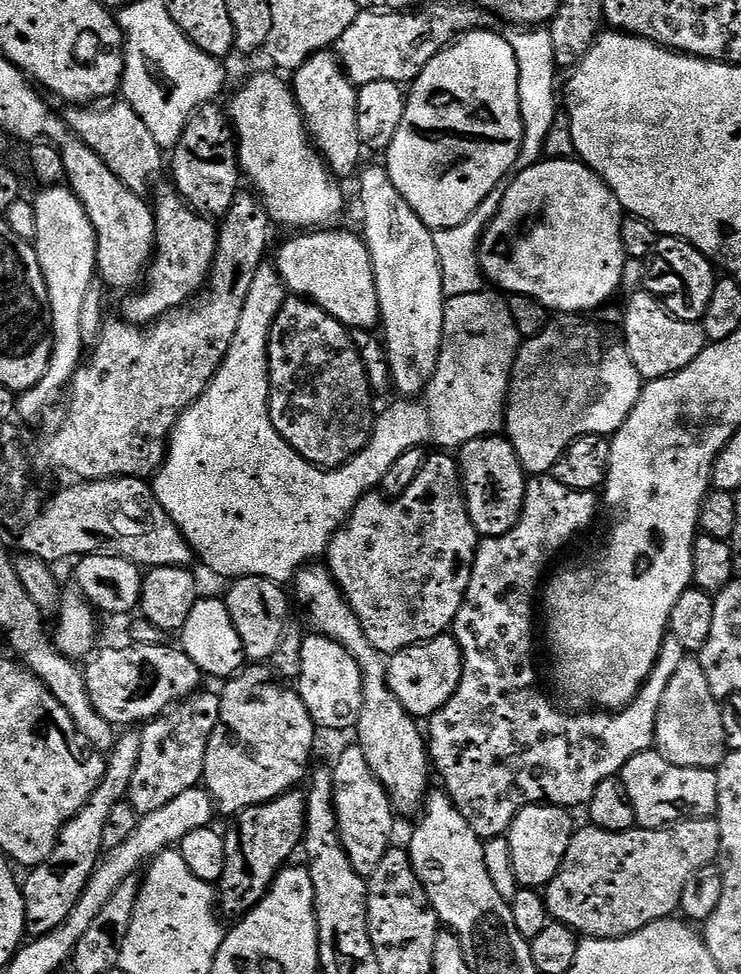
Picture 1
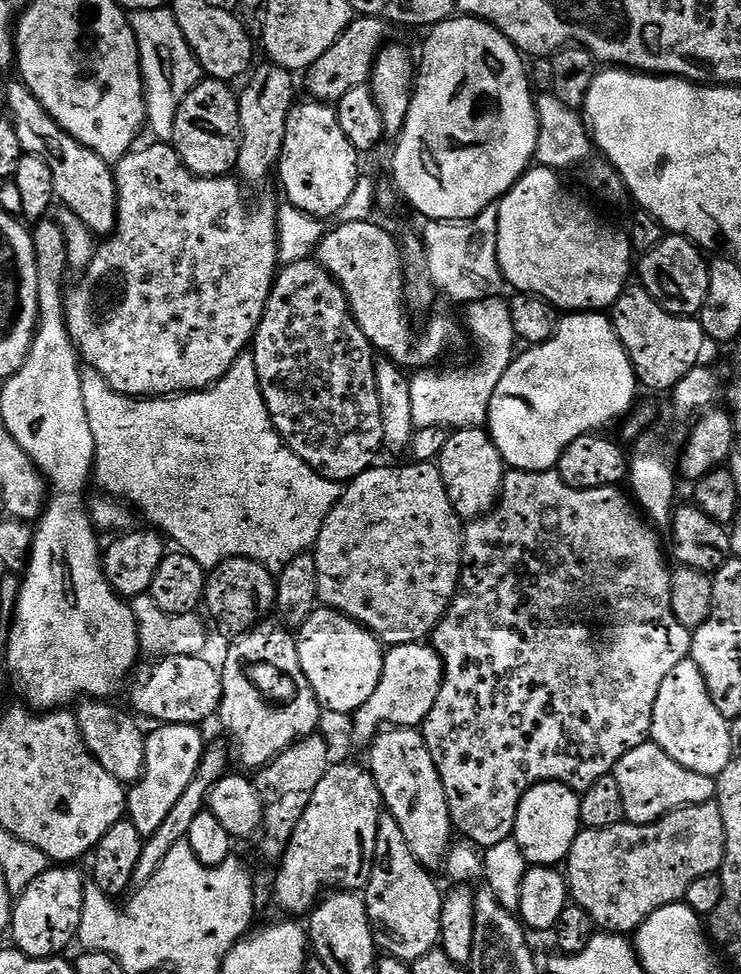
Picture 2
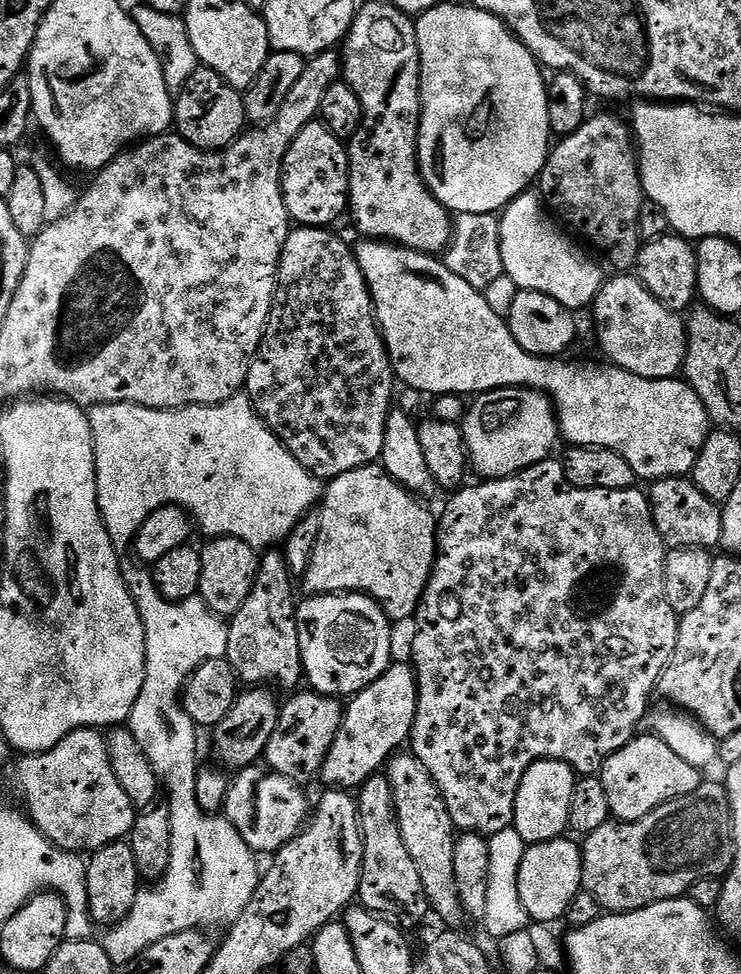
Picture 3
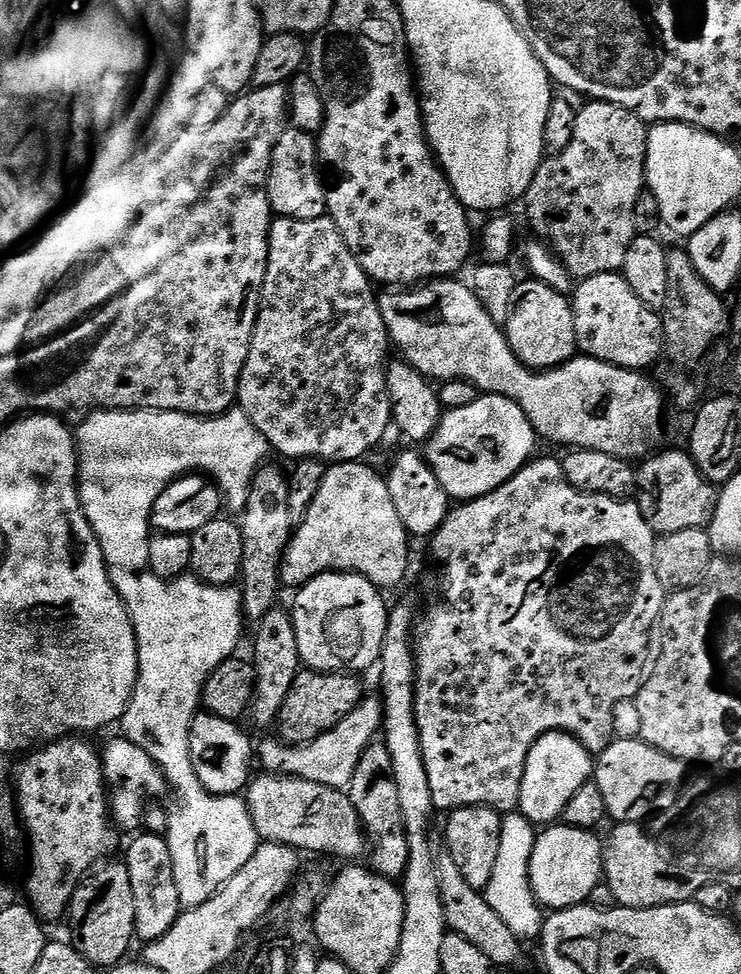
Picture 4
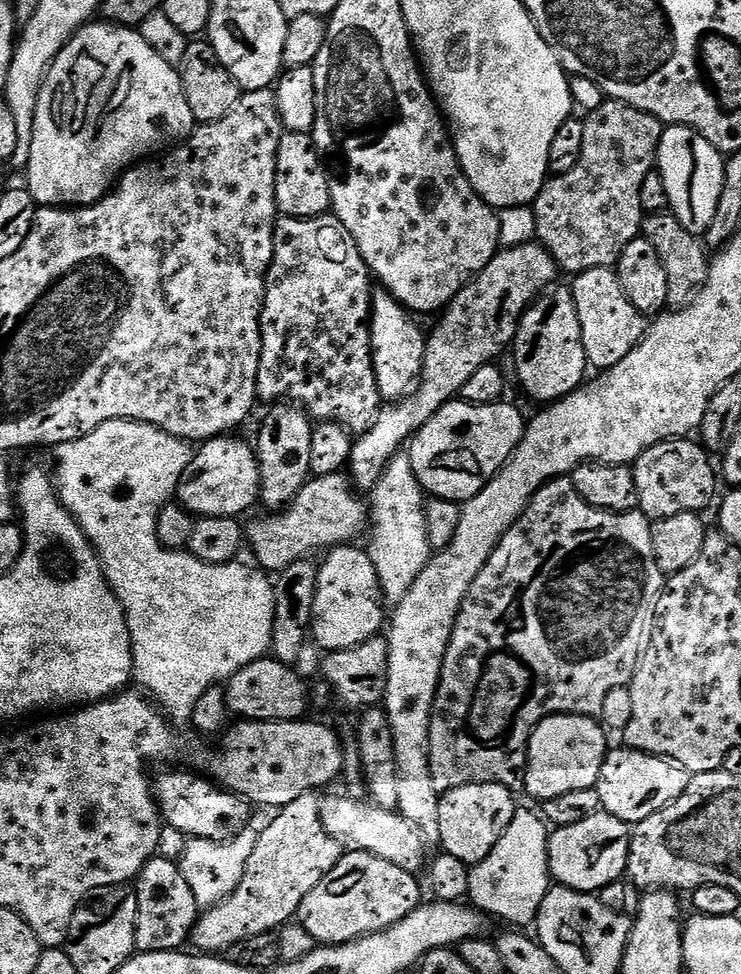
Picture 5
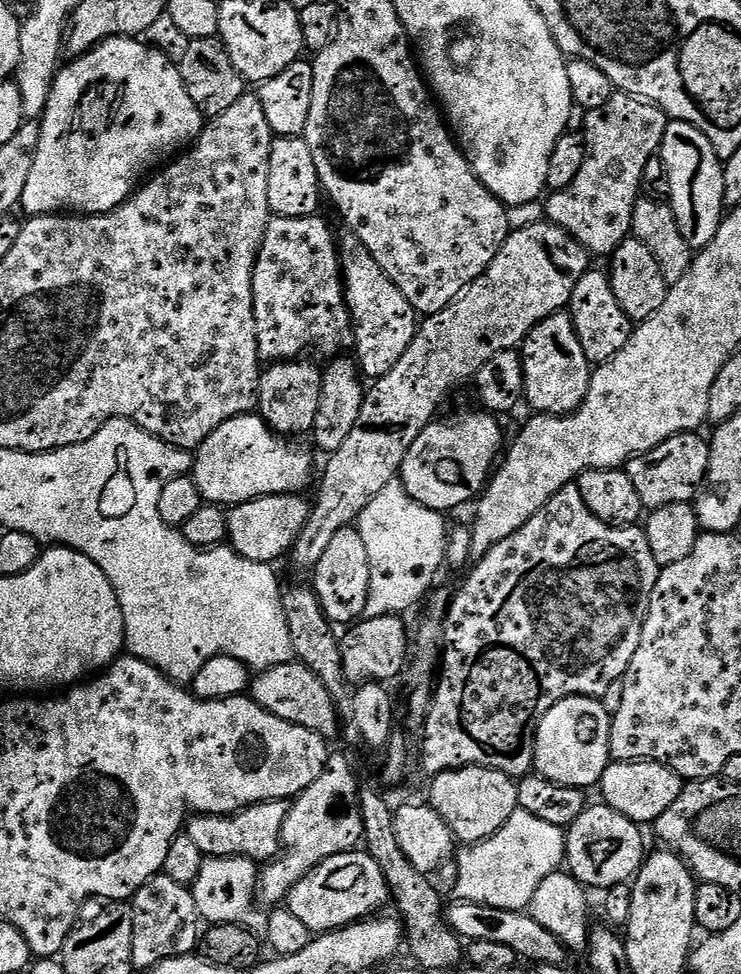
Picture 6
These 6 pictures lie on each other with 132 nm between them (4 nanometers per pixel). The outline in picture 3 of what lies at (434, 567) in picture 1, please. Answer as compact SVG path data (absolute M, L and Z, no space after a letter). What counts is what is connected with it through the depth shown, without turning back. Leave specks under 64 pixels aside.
M381 466L355 468L331 477L318 508L318 546L302 578L305 593L360 592L376 601L389 620L411 621L436 565L438 520L424 504Z

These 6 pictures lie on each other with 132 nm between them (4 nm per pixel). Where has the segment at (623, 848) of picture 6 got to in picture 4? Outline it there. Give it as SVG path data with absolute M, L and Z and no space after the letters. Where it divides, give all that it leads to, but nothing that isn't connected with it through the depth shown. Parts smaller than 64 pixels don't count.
M560 822L548 826L536 837L534 854L530 854L530 886L536 901L548 910L573 908L590 898L590 890L602 883L604 845L595 831L570 828Z

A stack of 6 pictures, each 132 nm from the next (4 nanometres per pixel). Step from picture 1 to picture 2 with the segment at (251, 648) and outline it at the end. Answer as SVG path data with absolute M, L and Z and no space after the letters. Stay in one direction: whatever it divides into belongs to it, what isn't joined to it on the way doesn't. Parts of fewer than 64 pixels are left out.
M230 558L208 572L202 604L205 609L208 607L207 619L216 623L216 628L222 635L228 636L227 638L245 636L261 620L273 615L276 606L276 576L273 569L250 558Z

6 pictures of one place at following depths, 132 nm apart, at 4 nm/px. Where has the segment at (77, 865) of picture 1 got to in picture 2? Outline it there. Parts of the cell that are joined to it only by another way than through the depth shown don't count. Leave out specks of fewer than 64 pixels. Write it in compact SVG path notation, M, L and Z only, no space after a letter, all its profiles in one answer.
M49 866L24 892L15 897L10 925L11 943L30 958L50 958L67 953L72 939L82 932L86 876L76 866Z

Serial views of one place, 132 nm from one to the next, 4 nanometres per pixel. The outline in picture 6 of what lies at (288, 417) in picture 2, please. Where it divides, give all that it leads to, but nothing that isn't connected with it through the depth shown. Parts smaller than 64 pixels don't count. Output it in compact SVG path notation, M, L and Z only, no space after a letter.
M320 214L306 218L272 216L268 221L252 279L254 322L261 361L295 360L303 357L307 348L317 348L324 358L332 358L341 349L353 347L352 316L348 312L348 301L344 299L338 240L332 237L332 228L322 217Z

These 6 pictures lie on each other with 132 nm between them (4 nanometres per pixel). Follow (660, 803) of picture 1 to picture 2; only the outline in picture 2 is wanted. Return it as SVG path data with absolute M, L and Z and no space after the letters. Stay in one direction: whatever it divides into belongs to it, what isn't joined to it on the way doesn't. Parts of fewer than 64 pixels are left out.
M651 742L630 750L616 764L614 773L622 793L622 810L629 824L653 824L679 808L711 804L716 799L717 777L696 774L680 766Z

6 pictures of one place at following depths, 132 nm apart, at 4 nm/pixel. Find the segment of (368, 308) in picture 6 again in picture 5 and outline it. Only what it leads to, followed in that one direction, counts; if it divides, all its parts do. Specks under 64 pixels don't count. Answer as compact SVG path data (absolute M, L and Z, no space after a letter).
M376 290L372 293L372 317L368 319L372 335L372 361L378 378L380 395L385 401L407 400L418 387L420 372L424 369L426 354L425 329L420 329L412 320L407 308L388 292Z

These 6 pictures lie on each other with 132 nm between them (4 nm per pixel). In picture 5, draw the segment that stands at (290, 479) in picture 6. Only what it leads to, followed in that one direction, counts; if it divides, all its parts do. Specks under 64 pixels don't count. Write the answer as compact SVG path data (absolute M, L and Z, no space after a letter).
M225 434L203 441L195 449L190 466L186 466L176 487L175 499L180 507L192 513L193 517L240 518L252 503L254 505L257 503L260 495L260 467L256 461L253 445L232 439L236 438Z

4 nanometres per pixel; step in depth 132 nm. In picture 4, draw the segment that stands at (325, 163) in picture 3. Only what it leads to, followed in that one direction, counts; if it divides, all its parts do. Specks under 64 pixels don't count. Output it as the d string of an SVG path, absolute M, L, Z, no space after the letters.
M297 131L295 134L285 136L276 151L276 159L273 161L270 181L272 205L281 217L290 220L323 220L328 216L328 194L330 188L327 183L324 185L324 176L320 173L320 168L322 169L322 157L315 135Z

